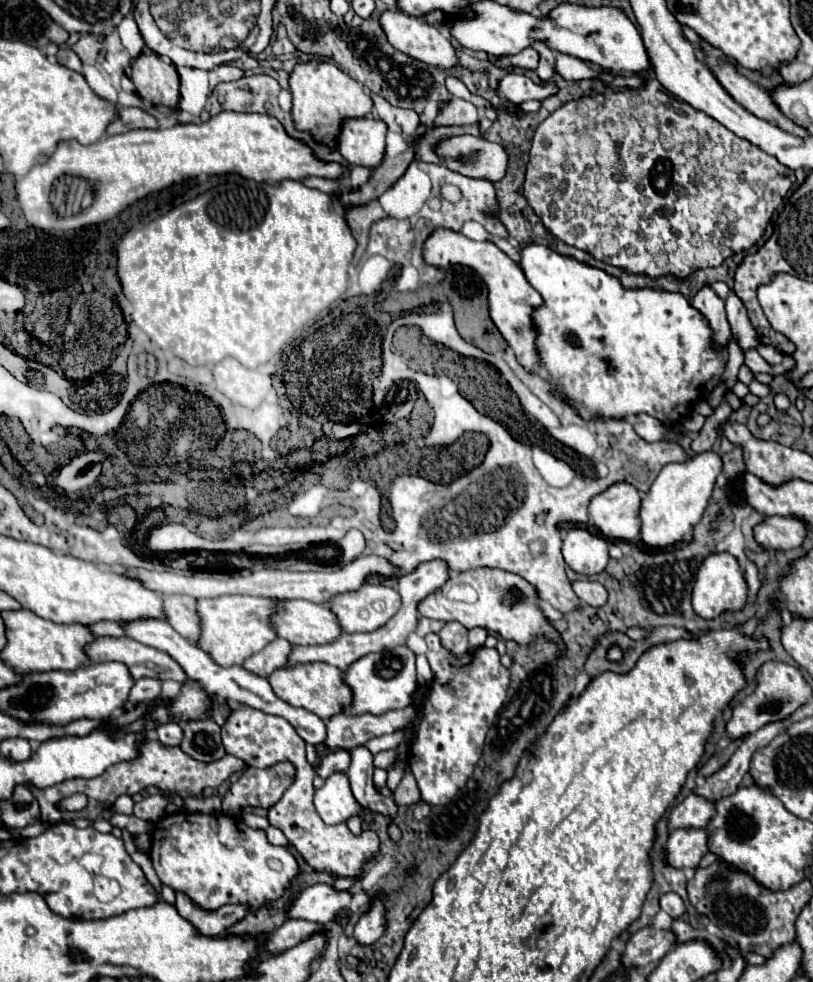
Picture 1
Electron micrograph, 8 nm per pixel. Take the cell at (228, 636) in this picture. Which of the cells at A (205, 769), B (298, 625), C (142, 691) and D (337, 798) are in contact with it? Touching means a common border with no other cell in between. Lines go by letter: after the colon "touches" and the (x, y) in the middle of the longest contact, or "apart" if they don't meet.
A: apart
B: touches (270, 621)
C: apart
D: apart

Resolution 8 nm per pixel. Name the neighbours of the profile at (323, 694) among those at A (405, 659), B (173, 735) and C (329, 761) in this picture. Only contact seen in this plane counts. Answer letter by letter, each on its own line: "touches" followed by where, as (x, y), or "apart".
A: touches (348, 688)
B: apart
C: apart

